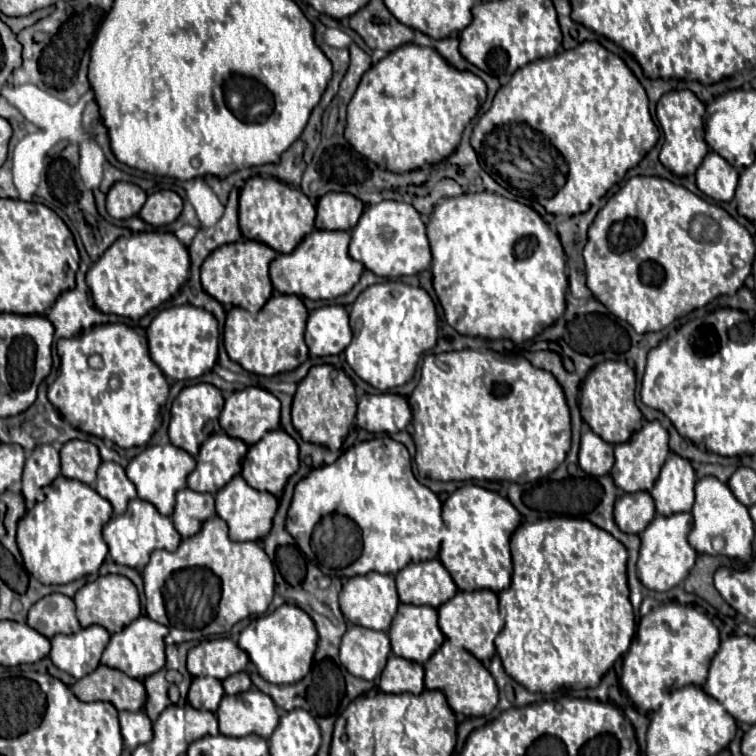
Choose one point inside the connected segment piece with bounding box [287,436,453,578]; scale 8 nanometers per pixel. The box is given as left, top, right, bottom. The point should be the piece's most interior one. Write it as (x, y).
(372, 483)

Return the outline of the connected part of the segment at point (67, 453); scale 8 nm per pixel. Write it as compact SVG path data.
M71 440L61 448L61 474L65 478L93 486L99 464L99 450L87 440Z

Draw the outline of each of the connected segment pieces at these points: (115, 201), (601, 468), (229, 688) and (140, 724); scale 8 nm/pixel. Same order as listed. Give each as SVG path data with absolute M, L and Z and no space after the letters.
M117 182L107 194L107 212L115 220L125 220L137 216L145 200L147 194L139 186L131 182Z
M591 430L581 436L581 448L579 448L579 466L583 472L591 476L603 476L609 474L613 468L613 446L603 442L599 436L595 436Z
M237 672L223 680L223 688L227 694L239 694L239 692L245 692L251 688L251 680L245 672Z
M143 710L119 712L119 724L121 724L121 734L123 734L123 744L131 750L153 738L151 720L147 718Z

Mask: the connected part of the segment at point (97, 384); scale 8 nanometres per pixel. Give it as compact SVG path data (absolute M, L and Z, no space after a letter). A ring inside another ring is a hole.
M103 324L95 326L87 332L81 332L75 338L59 340L57 352L61 356L59 376L47 388L49 402L61 412L61 416L73 424L77 430L85 434L93 434L97 438L107 438L119 448L133 448L143 446L149 438L159 430L163 416L161 410L166 405L169 396L169 382L157 364L149 358L147 338L125 324ZM89 354L99 354L103 358L103 368L91 368L87 364Z

